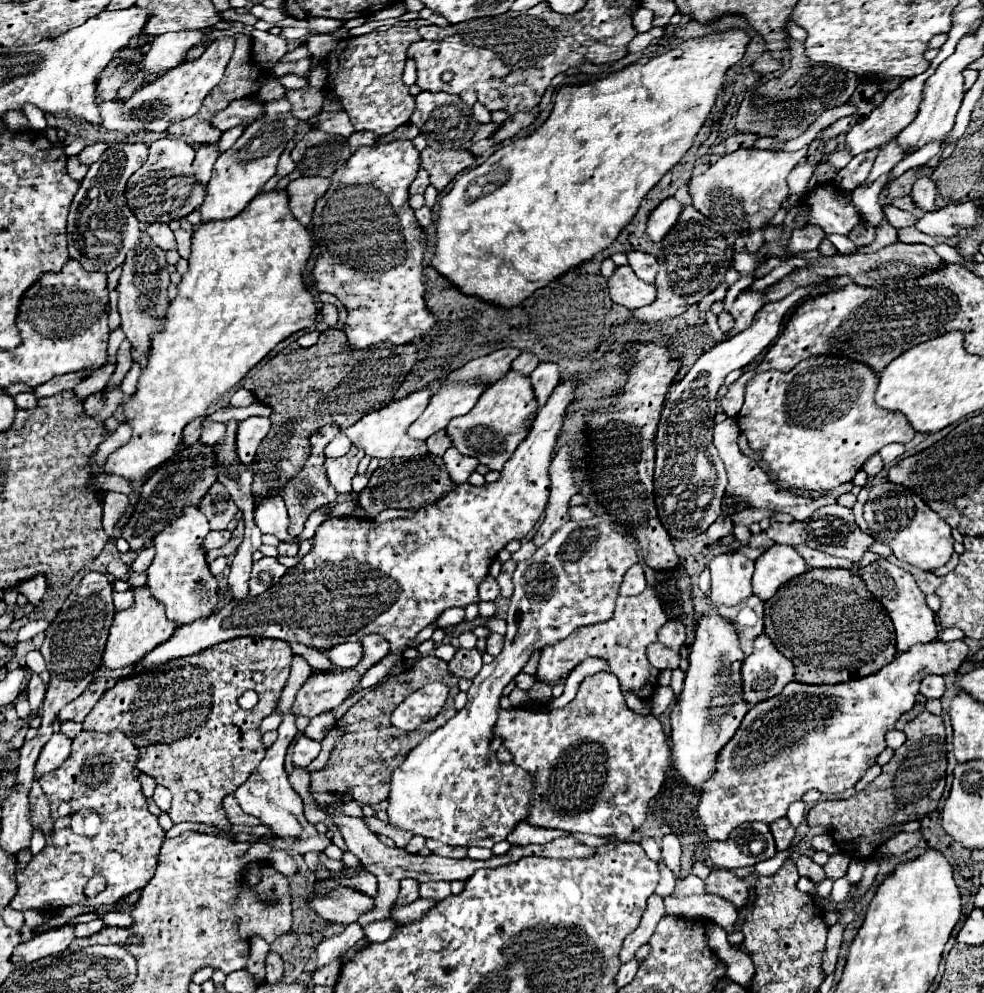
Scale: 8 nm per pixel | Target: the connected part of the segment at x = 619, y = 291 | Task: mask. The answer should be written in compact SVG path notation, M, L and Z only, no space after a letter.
M618 266L608 280L610 296L616 304L630 310L650 304L656 298L656 286L640 280L630 266Z

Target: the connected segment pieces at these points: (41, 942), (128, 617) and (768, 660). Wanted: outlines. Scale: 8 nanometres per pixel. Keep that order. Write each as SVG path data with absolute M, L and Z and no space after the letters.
M64 924L60 928L50 928L42 934L36 934L30 942L16 946L12 954L14 966L24 966L30 962L36 962L46 956L56 956L68 948L68 944L74 940L74 924Z
M146 586L136 588L134 594L136 594L134 604L122 612L116 612L114 622L110 626L108 642L100 660L100 670L106 672L106 676L110 676L112 670L120 670L136 664L136 660L140 660L146 652L150 652L158 644L166 642L176 630L176 624L170 624L170 620L166 620L166 614L162 612L162 604L158 604L150 596L150 590Z
M762 632L754 640L754 652L742 664L744 700L752 706L782 692L794 680L794 664L774 648L772 640Z

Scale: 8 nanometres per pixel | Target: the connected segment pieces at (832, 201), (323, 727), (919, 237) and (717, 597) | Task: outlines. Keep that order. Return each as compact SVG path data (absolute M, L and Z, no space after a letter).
M822 184L810 190L804 198L806 206L810 208L810 224L818 224L824 228L826 234L848 234L854 226L860 224L860 212L854 204L838 202L838 190L834 184Z
M332 710L322 712L322 714L314 716L314 718L310 718L310 724L308 724L308 728L306 728L306 736L316 738L316 740L322 740L322 738L330 732L332 724L336 724L334 712L332 712Z
M906 228L906 230L898 230L898 240L900 242L922 242L922 244L928 244L928 246L934 246L938 242L946 242L950 246L954 246L958 240L956 236L952 238L932 238L932 236L926 236L922 232L918 232L916 228Z
M722 552L722 554L718 554L710 560L708 568L712 572L712 584L710 584L710 592L706 594L706 604L710 608L718 608L720 604L736 606L744 598L752 596L750 578L752 578L752 572L754 572L754 562L748 560L746 556L736 554L736 552Z

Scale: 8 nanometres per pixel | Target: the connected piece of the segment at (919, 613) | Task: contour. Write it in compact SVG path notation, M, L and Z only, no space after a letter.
M878 558L876 562L864 566L858 570L862 582L866 588L880 600L880 604L886 608L888 616L894 622L896 628L896 648L898 652L906 652L914 644L926 644L932 642L938 636L938 626L936 626L936 616L930 610L930 606L924 600L924 592L916 586L914 578L902 570L900 566L892 564L886 558Z

